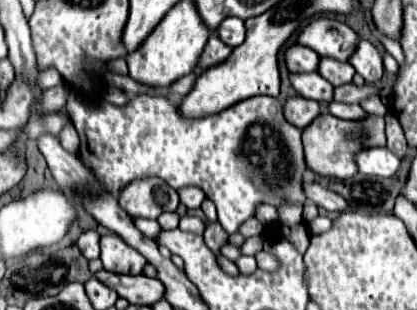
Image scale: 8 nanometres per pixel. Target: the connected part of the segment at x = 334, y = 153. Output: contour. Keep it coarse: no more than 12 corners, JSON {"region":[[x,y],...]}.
{"region":[[322,113],[302,131],[306,165],[350,179],[356,155],[386,147],[384,117]]}

